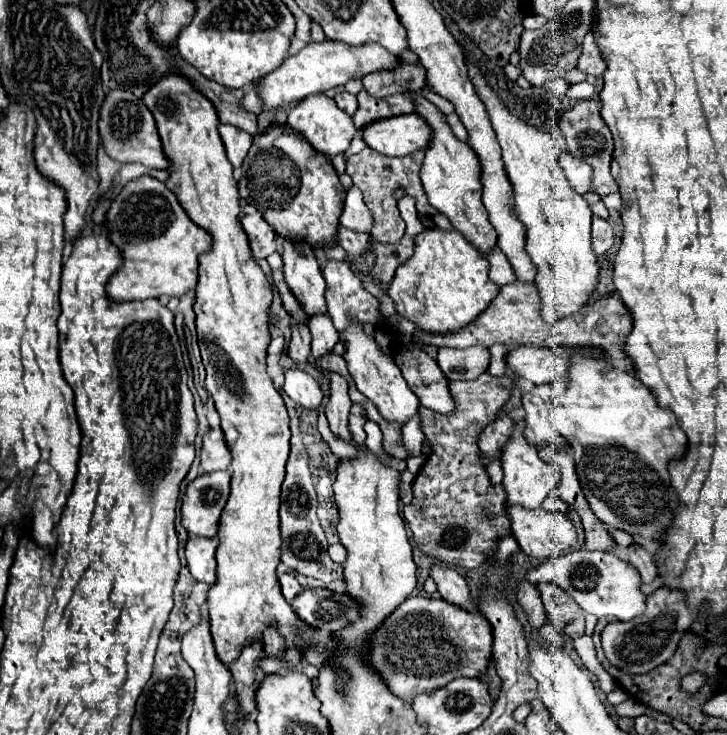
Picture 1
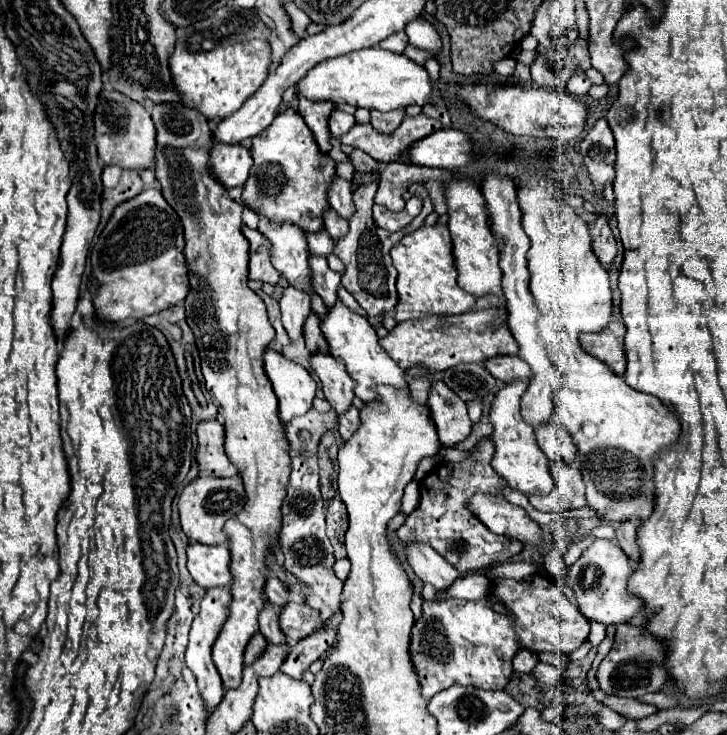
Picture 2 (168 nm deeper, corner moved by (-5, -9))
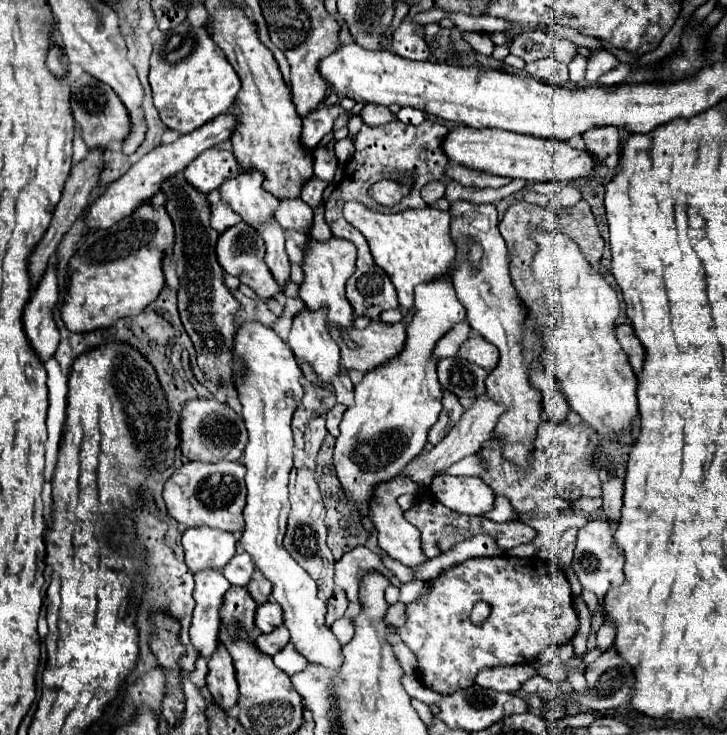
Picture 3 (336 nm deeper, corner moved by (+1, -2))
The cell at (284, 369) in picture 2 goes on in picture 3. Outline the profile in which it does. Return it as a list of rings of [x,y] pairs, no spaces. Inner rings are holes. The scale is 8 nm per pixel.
[[[259,321],[243,323],[233,337],[233,357],[243,361],[243,369],[235,373],[235,387],[243,405],[243,419],[249,431],[249,443],[243,453],[247,467],[247,505],[243,547],[273,583],[273,597],[283,609],[283,623],[291,633],[291,643],[309,663],[339,669],[343,665],[341,643],[325,625],[325,603],[317,597],[317,585],[311,575],[295,563],[283,547],[287,517],[291,503],[287,499],[287,481],[293,465],[293,435],[291,417],[297,409],[303,387],[301,369],[291,347],[267,325]]]

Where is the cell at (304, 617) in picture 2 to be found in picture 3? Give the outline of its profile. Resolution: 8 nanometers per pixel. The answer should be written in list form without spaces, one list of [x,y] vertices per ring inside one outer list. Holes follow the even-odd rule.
[[[279,603],[257,605],[257,609],[255,609],[255,627],[261,633],[271,633],[281,623],[283,623],[283,611],[279,609]]]

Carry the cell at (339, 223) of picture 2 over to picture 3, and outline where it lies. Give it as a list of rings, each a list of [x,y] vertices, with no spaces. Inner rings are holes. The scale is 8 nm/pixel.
[[[311,177],[309,181],[305,181],[303,183],[303,189],[301,189],[301,199],[311,207],[311,209],[315,209],[319,203],[321,203],[321,199],[323,199],[323,191],[325,191],[325,187],[327,187],[329,183],[325,183],[325,181],[319,181],[319,177]]]

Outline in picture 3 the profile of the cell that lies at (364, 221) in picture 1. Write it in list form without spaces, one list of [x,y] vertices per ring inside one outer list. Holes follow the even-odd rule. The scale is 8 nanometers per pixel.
[[[319,145],[315,151],[313,151],[313,171],[319,179],[325,179],[325,181],[331,181],[333,179],[333,173],[335,173],[335,167],[337,167],[337,157],[333,151],[327,149],[327,145]]]

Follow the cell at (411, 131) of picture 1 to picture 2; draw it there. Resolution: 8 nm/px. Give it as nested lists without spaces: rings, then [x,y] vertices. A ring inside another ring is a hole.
[[[441,128],[415,144],[405,152],[405,160],[419,166],[433,168],[465,168],[469,152],[473,150],[469,138],[453,128]]]

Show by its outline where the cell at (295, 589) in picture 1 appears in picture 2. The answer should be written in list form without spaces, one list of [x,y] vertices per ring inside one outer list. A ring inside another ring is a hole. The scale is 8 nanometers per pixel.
[[[269,574],[267,584],[265,584],[265,596],[269,598],[269,602],[277,606],[285,606],[289,602],[289,594],[291,594],[289,588],[285,588],[285,584],[277,580],[277,576]]]

